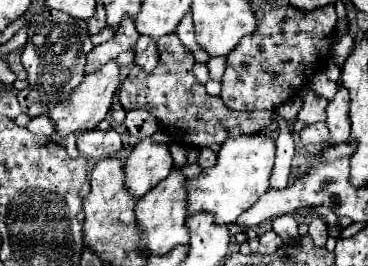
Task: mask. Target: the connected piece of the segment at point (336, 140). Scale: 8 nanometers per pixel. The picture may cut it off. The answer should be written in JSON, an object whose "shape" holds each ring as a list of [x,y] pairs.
{"shape":[[[340,86],[334,100],[330,100],[330,104],[326,106],[326,124],[330,130],[330,140],[326,142],[326,146],[336,146],[348,140],[348,102],[348,90]]]}

